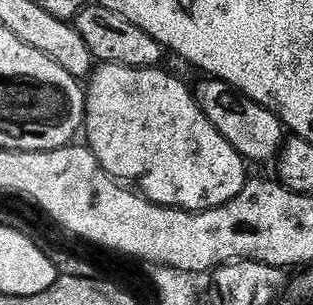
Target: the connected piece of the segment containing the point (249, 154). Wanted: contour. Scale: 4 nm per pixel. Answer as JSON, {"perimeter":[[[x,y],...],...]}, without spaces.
{"perimeter":[[[203,78],[199,85],[194,85],[195,101],[201,106],[201,114],[217,126],[217,130],[237,150],[244,161],[271,160],[278,157],[280,148],[283,147],[285,129],[281,121],[272,112],[265,110],[257,102],[253,102],[248,96],[242,96],[233,86],[214,78]]]}

